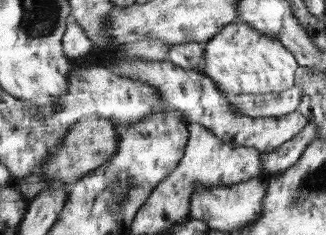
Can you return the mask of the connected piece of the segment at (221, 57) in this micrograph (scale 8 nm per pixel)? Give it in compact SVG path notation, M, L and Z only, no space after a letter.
M233 22L202 44L204 64L201 72L228 95L278 93L297 83L300 67L281 42L259 33L250 24Z

